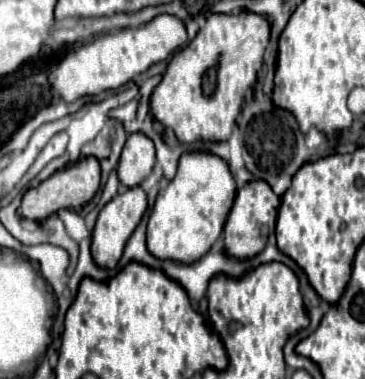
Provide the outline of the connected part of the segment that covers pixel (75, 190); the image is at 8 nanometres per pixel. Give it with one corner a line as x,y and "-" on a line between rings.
86,156
80,158
74,164
68,164
62,170
56,170
50,178
46,178
44,182
40,182
40,186
30,188
24,198
22,198
22,216
24,218
32,218
32,220
44,220
50,214
58,212
60,208
78,208
82,204
86,204
98,190
100,186
100,164
94,156

